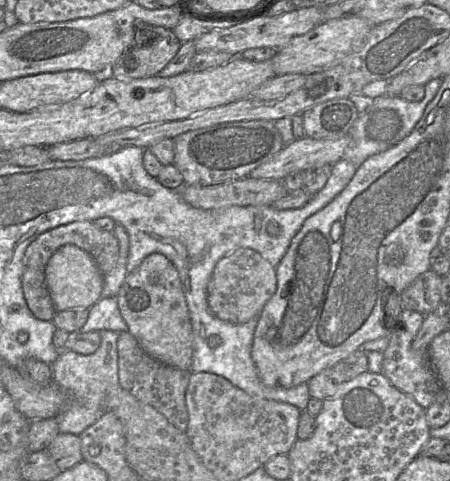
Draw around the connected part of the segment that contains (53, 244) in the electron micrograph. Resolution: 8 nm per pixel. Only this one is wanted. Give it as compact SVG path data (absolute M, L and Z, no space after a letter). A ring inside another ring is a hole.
M76 221L40 234L27 248L23 260L22 287L24 298L33 315L43 321L53 320L57 310L46 285L45 270L52 255L64 245L75 245L96 261L101 273L108 274L119 257L119 243L110 231L100 229L93 221Z

